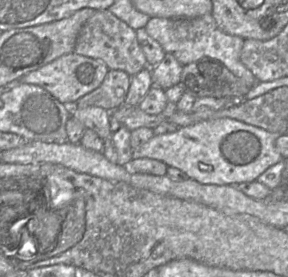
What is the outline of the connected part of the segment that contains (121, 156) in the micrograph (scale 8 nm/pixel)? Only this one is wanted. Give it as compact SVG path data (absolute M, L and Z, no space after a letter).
M110 116L110 135L103 139L103 155L112 163L128 168L134 158L130 135L131 131L123 123Z

